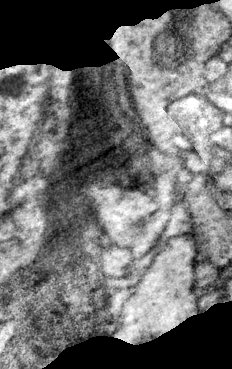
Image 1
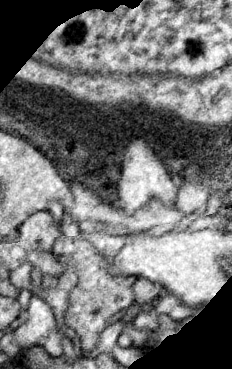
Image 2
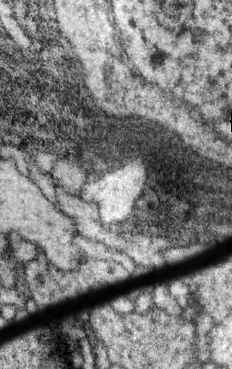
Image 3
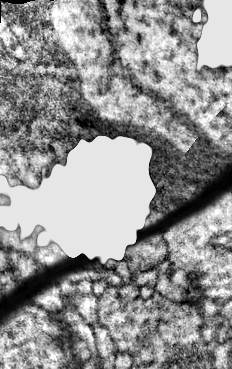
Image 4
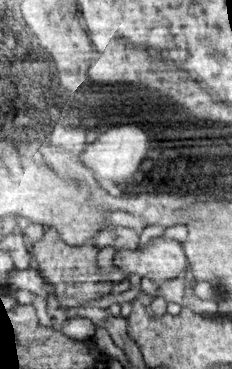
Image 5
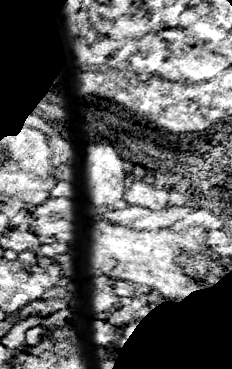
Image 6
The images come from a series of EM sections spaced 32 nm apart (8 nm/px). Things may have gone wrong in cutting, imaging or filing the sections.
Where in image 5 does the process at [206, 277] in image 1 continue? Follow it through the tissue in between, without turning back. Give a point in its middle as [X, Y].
[33, 231]

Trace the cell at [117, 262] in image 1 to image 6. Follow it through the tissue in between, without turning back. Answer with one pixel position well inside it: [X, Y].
[139, 192]

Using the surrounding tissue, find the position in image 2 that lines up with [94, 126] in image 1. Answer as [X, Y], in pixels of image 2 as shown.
[78, 126]

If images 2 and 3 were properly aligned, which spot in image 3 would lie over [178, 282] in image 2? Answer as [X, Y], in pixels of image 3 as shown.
[1, 223]

